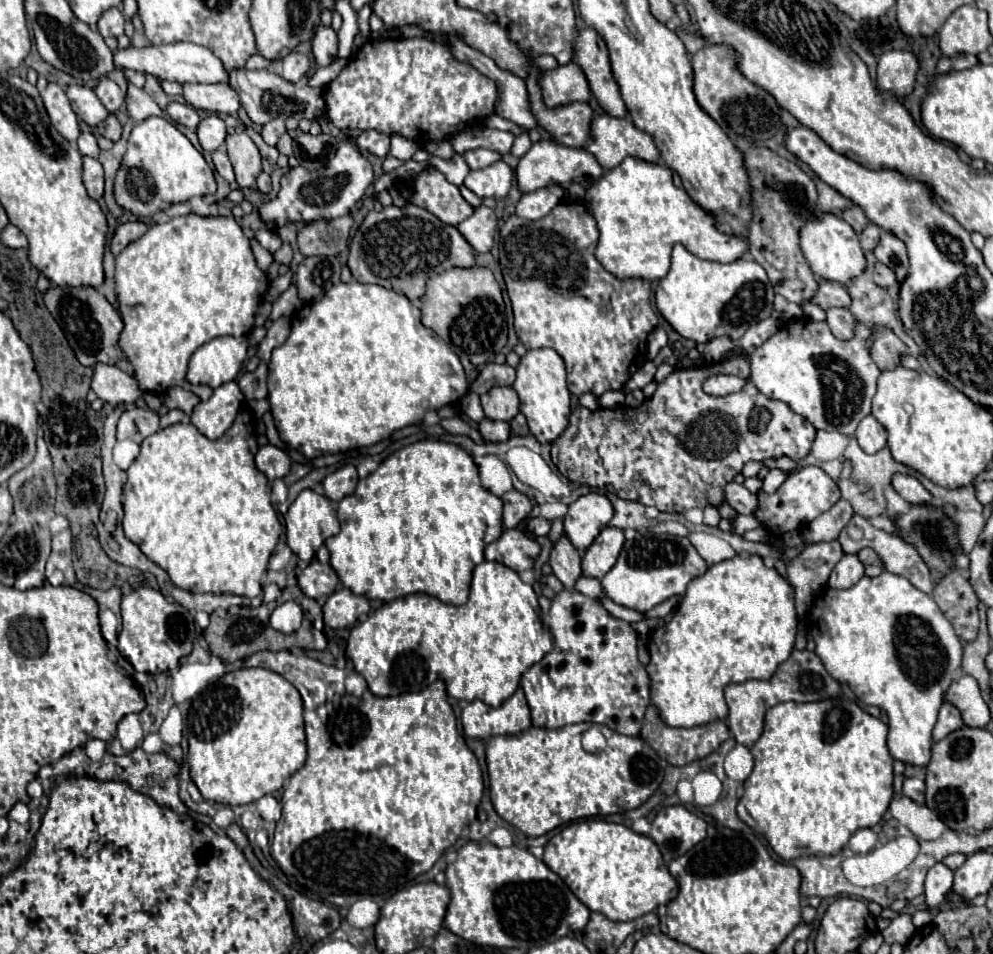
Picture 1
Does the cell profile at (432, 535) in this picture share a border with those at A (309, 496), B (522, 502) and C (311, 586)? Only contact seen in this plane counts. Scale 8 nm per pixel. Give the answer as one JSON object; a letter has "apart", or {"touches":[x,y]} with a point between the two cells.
{"A":{"touches":[339,525]},"B":{"touches":[502,512]},"C":{"touches":[335,572]}}

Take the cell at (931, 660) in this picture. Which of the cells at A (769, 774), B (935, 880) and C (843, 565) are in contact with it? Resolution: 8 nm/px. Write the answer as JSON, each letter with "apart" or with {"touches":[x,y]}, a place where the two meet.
{"A":{"touches":[886,740]},"B":"apart","C":{"touches":[846,588]}}

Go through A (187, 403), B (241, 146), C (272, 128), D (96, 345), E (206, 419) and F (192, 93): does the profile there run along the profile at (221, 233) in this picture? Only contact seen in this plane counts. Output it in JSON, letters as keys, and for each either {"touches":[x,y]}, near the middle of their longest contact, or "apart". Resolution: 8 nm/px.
{"A":{"touches":[183,388]},"B":"apart","C":"apart","D":{"touches":[121,333]},"E":{"touches":[209,397]},"F":"apart"}

